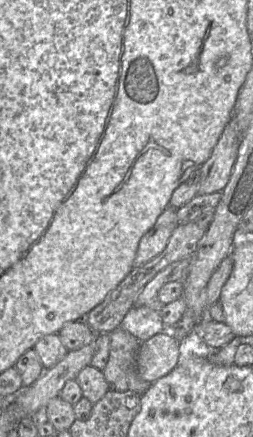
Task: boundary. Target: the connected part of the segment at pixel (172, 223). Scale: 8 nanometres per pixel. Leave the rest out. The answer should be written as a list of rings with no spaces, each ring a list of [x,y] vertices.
[[[168,206],[157,218],[153,227],[140,239],[133,266],[139,267],[156,257],[166,247],[178,226],[177,209]]]

